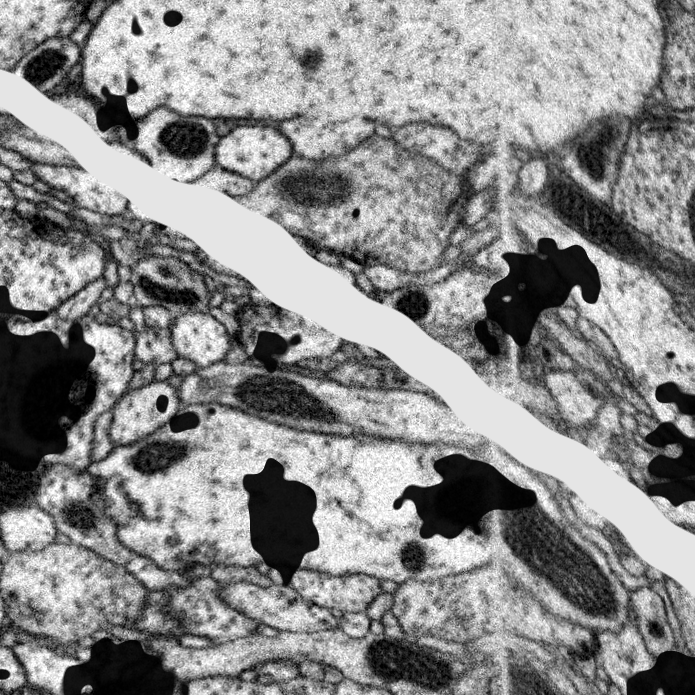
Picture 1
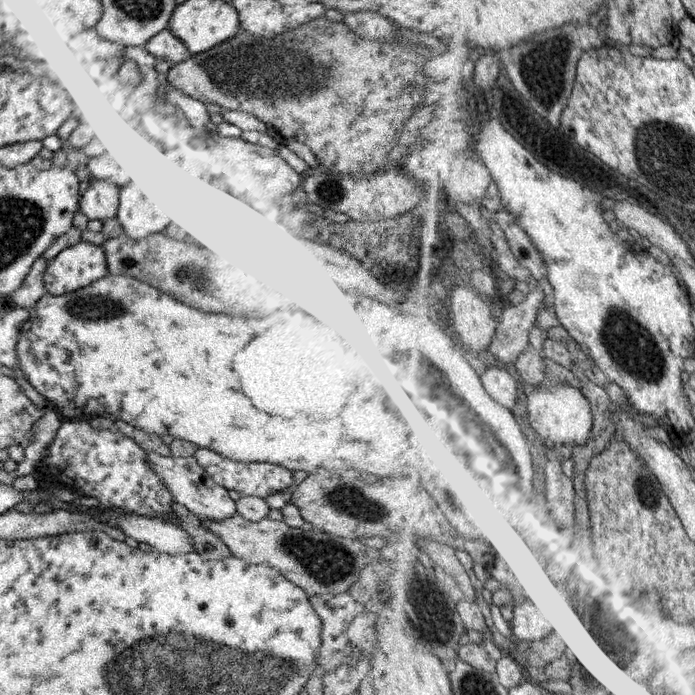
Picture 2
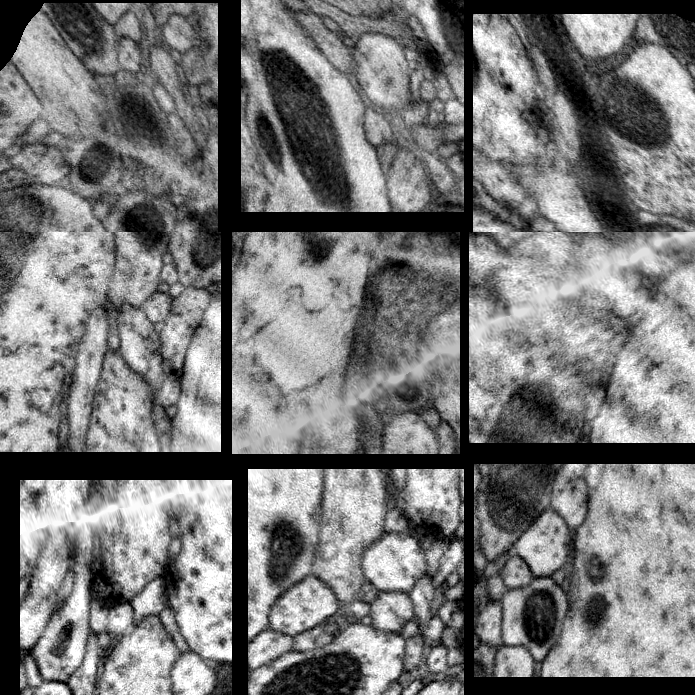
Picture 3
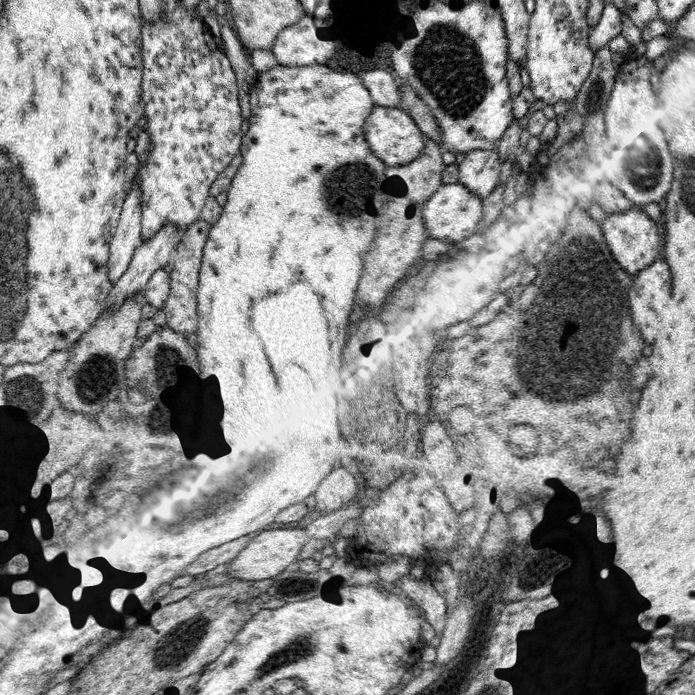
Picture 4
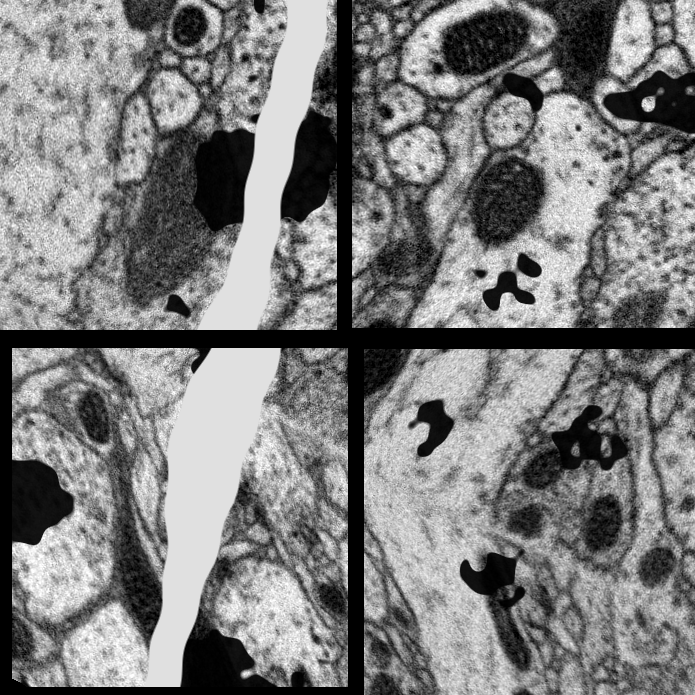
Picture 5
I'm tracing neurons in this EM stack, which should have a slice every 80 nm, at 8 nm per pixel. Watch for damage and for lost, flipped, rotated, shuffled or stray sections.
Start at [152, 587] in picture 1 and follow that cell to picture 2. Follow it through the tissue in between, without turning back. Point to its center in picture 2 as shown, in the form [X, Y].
[0, 325]

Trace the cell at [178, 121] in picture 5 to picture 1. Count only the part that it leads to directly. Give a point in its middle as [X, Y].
[252, 151]

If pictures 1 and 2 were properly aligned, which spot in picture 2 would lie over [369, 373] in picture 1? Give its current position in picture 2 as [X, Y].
[316, 221]

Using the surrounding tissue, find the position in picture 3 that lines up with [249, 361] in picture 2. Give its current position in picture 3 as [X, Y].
[288, 382]

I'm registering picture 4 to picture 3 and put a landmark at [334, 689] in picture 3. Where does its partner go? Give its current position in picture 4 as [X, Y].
[471, 76]

